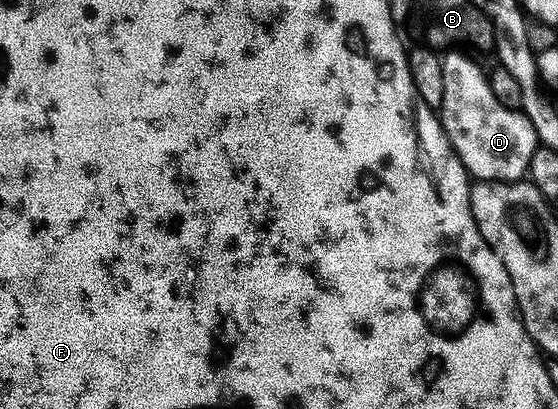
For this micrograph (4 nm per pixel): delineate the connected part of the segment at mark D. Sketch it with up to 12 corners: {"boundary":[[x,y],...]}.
{"boundary":[[469,54],[442,55],[442,128],[467,172],[521,179],[540,144]]}

